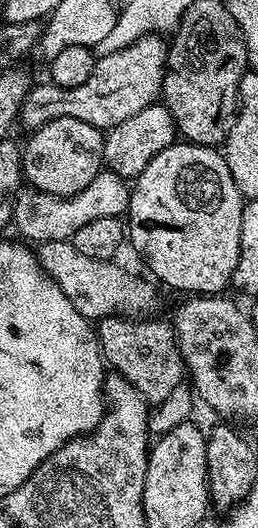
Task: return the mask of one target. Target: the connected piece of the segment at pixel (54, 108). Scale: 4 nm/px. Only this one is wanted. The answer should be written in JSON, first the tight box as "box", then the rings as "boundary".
{"box":[20,34,169,130],"boundary":[[[150,34],[123,50],[97,56],[91,78],[83,86],[68,88],[52,82],[34,83],[21,106],[20,127],[36,130],[55,118],[79,118],[79,122],[108,130],[119,126],[119,122],[127,122],[131,114],[139,114],[139,110],[158,103],[161,84],[165,81],[165,60],[169,56],[166,41],[161,40],[164,39],[160,35]]]}

